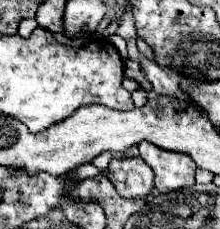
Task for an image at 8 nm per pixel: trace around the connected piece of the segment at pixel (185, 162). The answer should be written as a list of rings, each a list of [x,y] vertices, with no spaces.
[[[141,142],[139,144],[141,158],[155,172],[155,188],[159,192],[173,192],[179,188],[187,188],[195,184],[195,162],[191,156],[171,150],[161,150],[155,144]]]

